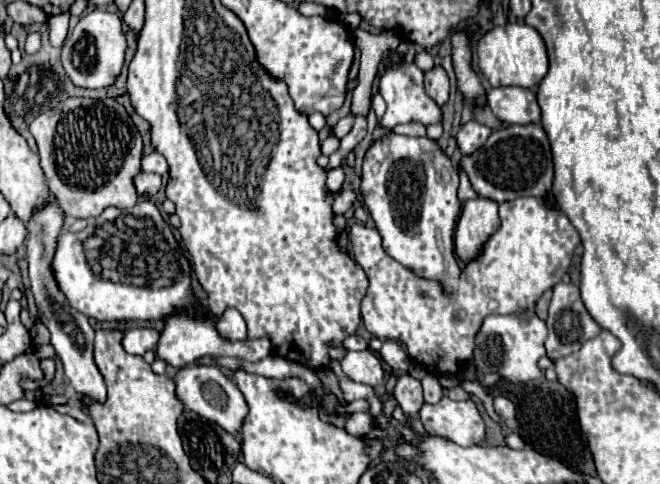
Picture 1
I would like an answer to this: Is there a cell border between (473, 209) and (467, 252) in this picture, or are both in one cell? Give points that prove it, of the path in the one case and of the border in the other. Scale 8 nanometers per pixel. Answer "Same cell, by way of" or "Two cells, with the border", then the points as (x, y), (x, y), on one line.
Same cell, by way of (464, 231)

